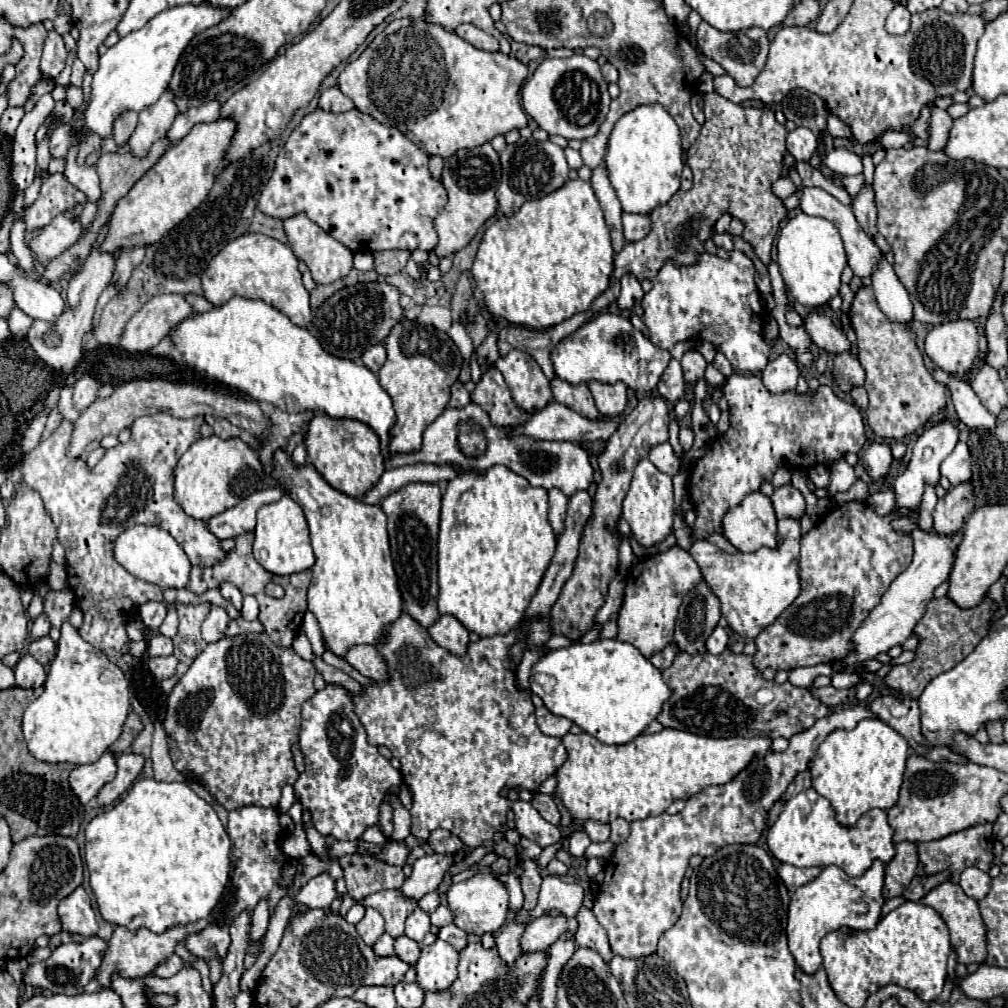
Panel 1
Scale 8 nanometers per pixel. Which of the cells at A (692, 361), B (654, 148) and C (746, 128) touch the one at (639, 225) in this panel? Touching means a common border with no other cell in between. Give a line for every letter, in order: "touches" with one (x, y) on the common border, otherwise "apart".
A: apart
B: touches (636, 213)
C: touches (646, 235)

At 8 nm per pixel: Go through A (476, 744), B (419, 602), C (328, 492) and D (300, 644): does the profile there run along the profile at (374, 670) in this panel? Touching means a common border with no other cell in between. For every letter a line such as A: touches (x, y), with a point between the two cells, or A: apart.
A: touches (386, 664)
B: apart
C: touches (355, 647)
D: apart

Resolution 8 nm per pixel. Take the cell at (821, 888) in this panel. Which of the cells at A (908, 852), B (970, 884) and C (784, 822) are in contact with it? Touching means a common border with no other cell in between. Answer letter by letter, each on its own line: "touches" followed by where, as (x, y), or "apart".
A: touches (883, 883)
B: apart
C: touches (855, 876)

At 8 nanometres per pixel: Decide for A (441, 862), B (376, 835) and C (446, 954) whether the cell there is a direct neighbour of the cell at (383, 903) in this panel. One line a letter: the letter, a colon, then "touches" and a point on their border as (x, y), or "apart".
A: touches (406, 897)
B: apart
C: apart

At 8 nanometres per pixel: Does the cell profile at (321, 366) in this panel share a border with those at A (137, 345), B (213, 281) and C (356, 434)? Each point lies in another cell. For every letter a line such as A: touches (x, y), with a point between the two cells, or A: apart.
A: touches (179, 321)
B: touches (268, 304)
C: touches (356, 420)

